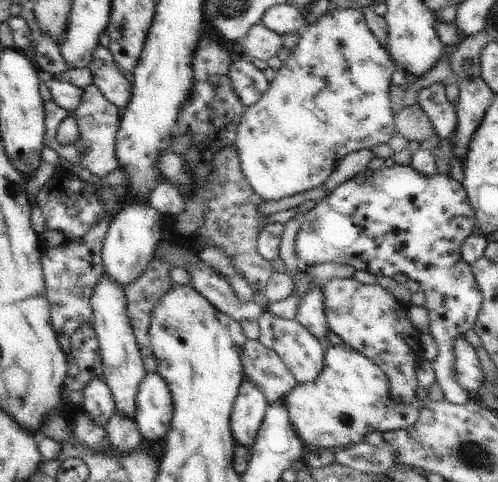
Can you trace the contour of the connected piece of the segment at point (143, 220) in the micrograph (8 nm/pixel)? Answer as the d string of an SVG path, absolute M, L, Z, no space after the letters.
M127 200L120 213L111 216L111 221L103 240L103 265L106 276L116 280L124 290L128 284L138 280L153 259L164 226L164 215L154 207L140 201Z

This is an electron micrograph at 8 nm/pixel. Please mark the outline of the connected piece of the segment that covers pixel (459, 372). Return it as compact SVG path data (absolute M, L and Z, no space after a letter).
M464 338L454 340L454 372L456 382L471 395L482 386L482 368L475 348Z

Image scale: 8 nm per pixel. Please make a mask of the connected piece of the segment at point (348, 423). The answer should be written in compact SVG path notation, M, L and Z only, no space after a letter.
M326 347L322 374L314 382L298 383L286 398L292 426L306 445L318 448L348 448L364 441L368 432L388 432L414 424L427 399L410 404L392 403L390 380L379 366L352 347Z

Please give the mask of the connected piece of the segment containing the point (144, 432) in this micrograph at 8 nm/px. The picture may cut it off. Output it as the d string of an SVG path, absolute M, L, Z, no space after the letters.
M157 372L145 374L136 395L134 422L144 440L156 442L166 436L172 420L172 396Z

